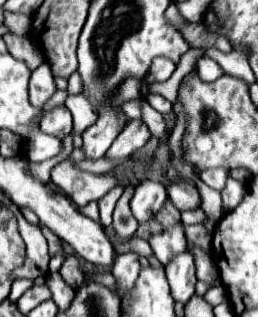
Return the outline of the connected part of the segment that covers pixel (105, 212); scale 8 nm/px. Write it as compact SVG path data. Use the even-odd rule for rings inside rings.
M116 186L104 198L100 198L100 202L98 202L100 204L100 220L102 220L104 228L108 228L112 224L112 212L114 212L114 206L116 206L118 198L122 196L122 192L124 192L124 188Z

